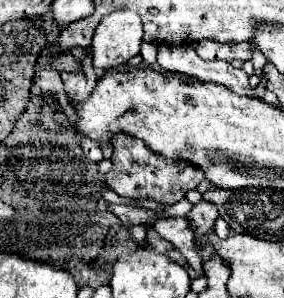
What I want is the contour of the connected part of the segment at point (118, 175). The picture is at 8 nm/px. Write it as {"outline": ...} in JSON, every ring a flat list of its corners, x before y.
{"outline":[[114,136,112,148,114,148,114,156,112,156,114,166,104,178,106,178,106,186,114,190,118,196,126,196,134,200,146,198,162,204,174,204,180,202,186,196,186,192,194,190,204,180,202,170,190,164,182,164,178,160,166,160,164,156,150,152,146,146,140,144,140,140,132,136]]}

